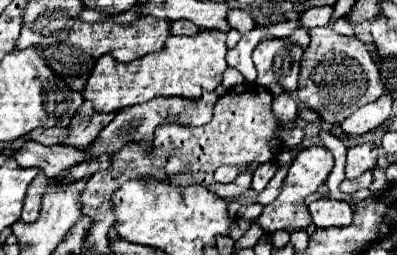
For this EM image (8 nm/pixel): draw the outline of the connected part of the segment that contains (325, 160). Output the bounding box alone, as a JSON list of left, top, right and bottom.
[255,145,333,233]

